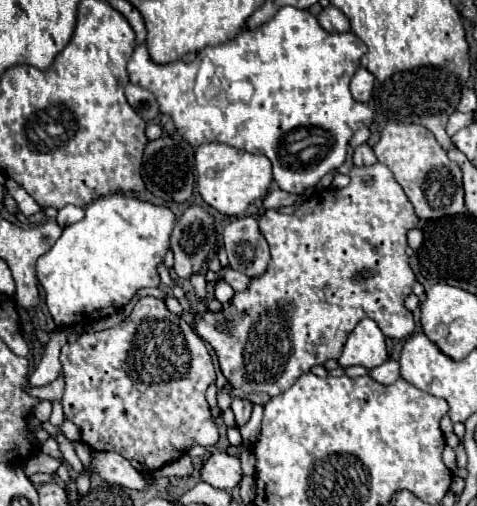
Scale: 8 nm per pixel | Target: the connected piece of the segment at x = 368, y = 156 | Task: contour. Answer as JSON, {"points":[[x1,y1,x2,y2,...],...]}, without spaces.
{"points":[[360,144,356,150,354,150,354,164,356,166,370,166,376,162,376,156,374,156,374,150,368,146,368,144]]}

